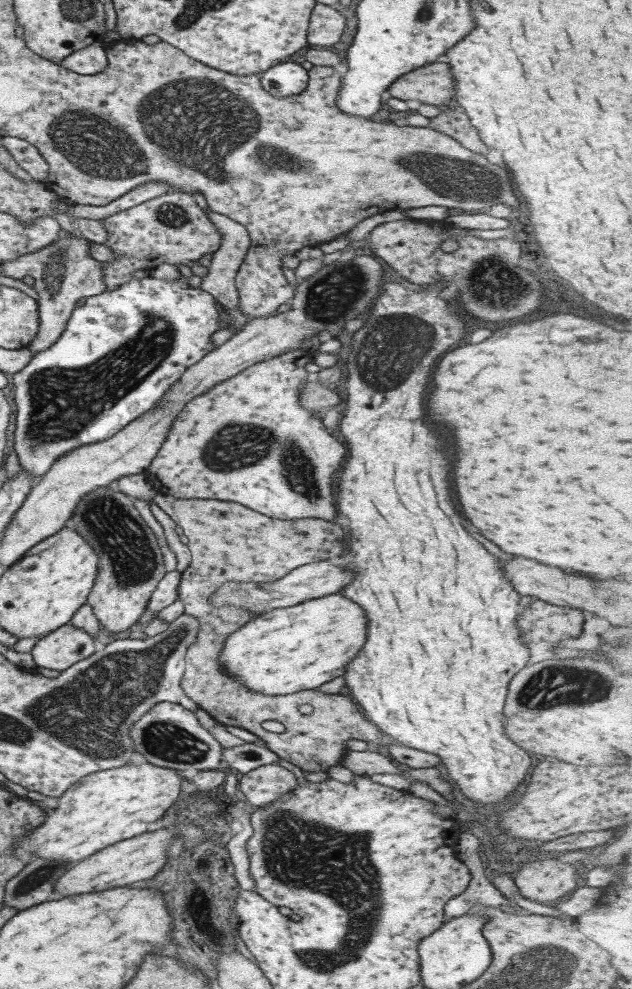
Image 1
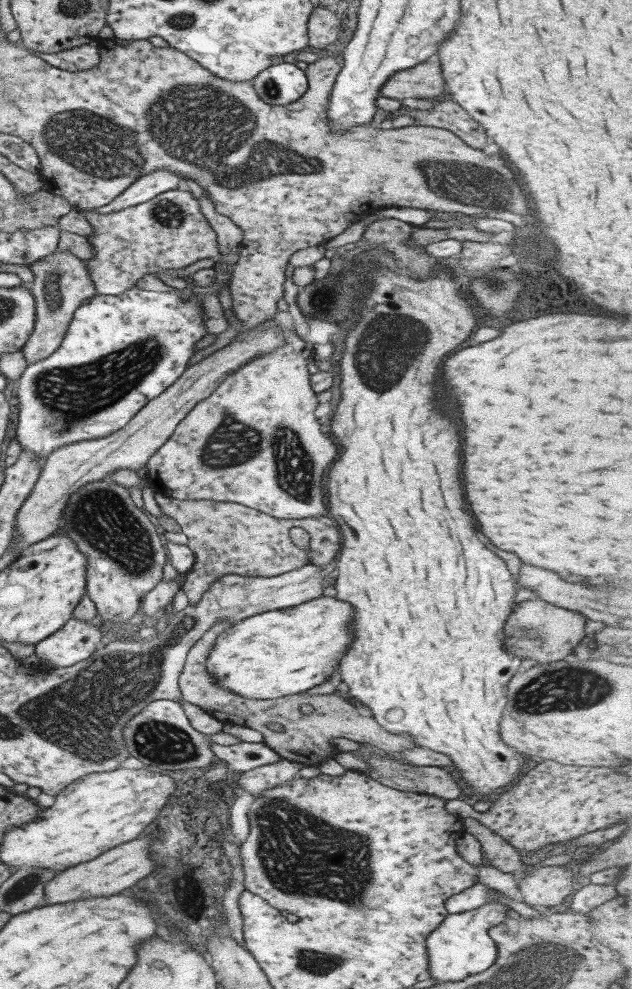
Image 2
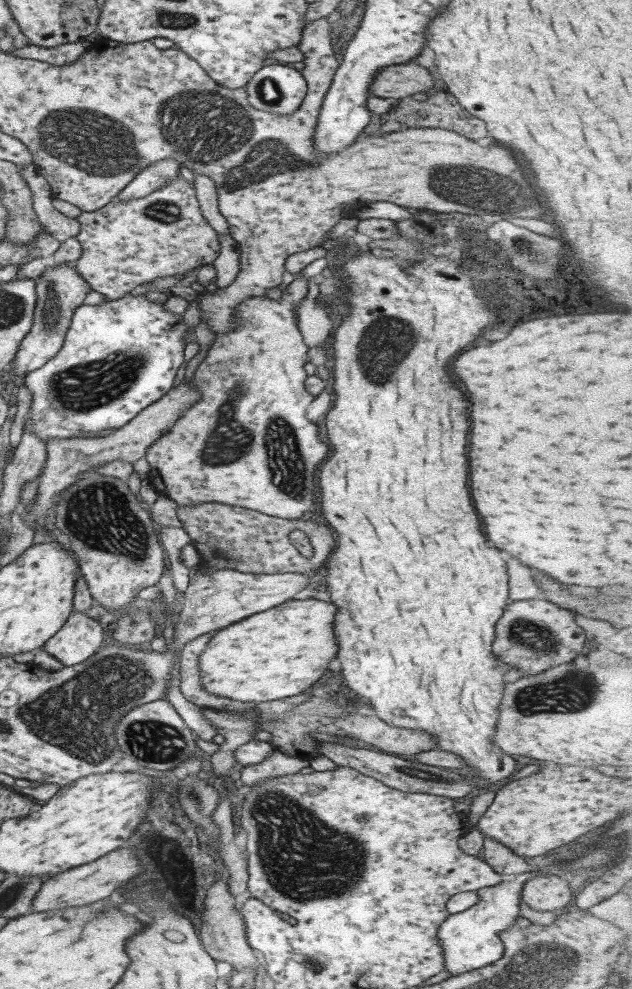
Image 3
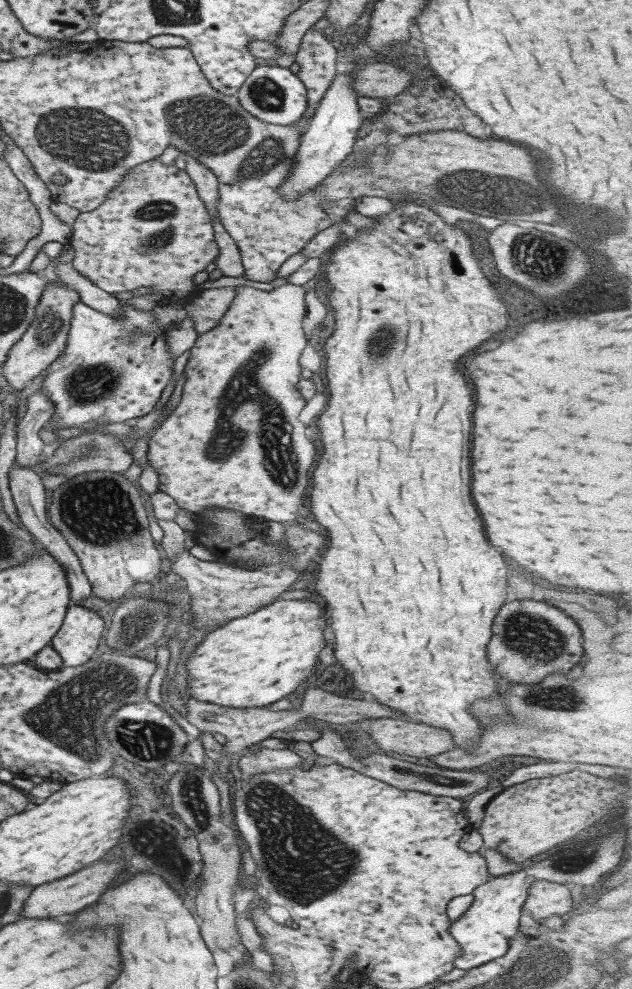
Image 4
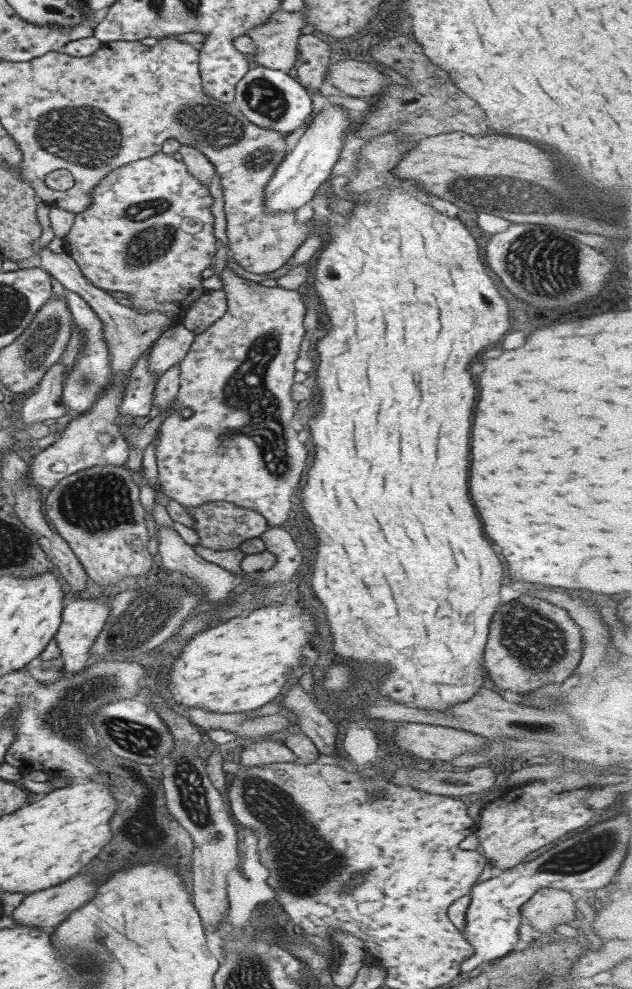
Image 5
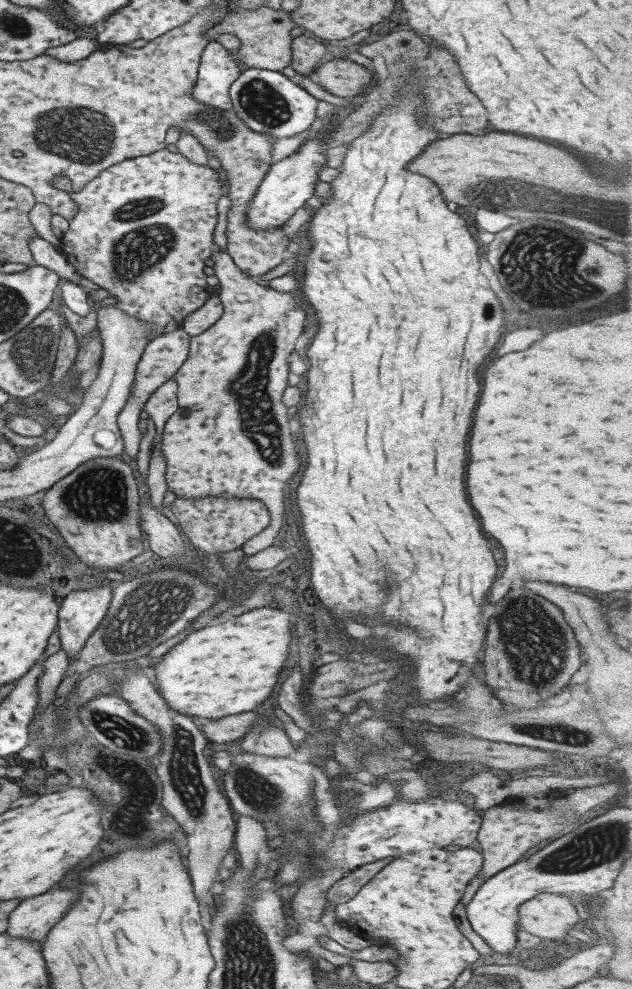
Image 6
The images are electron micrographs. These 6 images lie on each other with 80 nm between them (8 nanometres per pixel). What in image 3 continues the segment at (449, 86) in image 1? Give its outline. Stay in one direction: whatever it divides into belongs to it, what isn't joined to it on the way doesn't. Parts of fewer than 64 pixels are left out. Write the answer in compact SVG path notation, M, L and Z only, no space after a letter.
M413 62L380 68L380 71L372 76L368 92L372 96L388 98L392 101L405 98L405 96L411 97L415 92L427 94L435 84L432 82L432 72Z

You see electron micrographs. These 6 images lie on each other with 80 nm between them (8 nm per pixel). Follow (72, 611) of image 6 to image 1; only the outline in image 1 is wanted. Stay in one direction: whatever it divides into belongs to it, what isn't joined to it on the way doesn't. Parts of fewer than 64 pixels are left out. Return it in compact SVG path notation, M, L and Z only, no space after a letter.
M67 623L37 639L29 654L37 669L61 672L94 654L93 640L89 633Z

